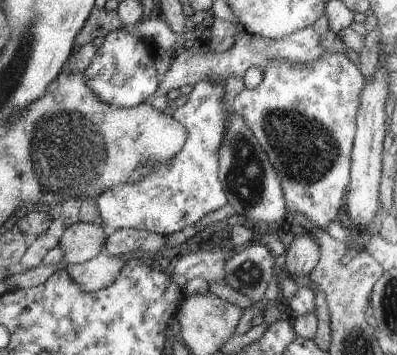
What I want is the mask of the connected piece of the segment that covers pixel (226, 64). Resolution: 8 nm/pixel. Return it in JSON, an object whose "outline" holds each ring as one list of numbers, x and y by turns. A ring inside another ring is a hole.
{"outline":[[312,26,304,30,296,31,282,40,272,40,253,35,242,29,234,47,222,54,215,53,215,51,206,45,203,45,199,53,195,53,193,49,189,50,187,48,175,58,171,67,163,78,161,78,157,95,167,95,171,91,171,88,179,89,183,85,194,86,197,82,203,81,204,79,211,80,218,86,223,87,229,77,244,79,244,75,249,70,261,69,263,71,275,60,285,60,293,63,312,62,313,60,319,59,326,52,321,47,319,39,321,39,321,34,319,35]]}

